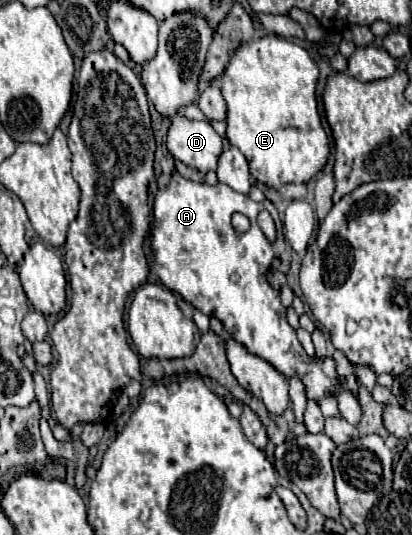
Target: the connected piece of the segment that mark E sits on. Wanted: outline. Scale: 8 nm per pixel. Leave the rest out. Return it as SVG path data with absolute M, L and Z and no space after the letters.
M268 34L234 48L230 52L228 66L220 76L222 96L228 106L226 138L244 154L252 176L274 190L288 182L308 182L328 160L328 136L316 108L316 82L318 68L310 54L302 46L276 34Z

